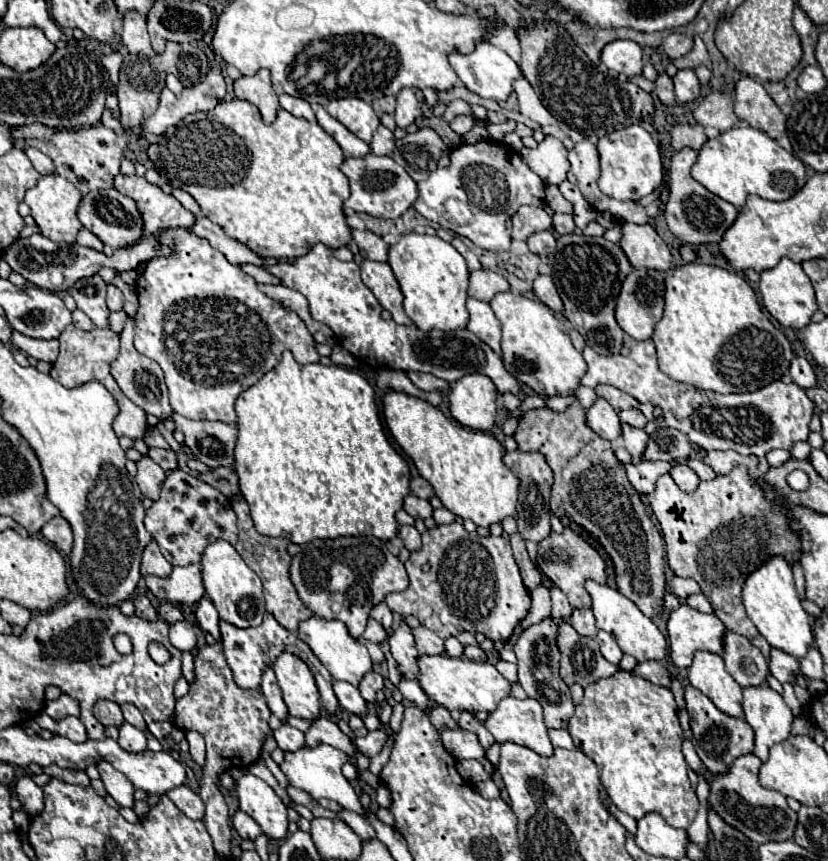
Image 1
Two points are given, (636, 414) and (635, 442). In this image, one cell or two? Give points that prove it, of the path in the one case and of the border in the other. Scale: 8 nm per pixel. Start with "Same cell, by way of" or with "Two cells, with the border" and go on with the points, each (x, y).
Two cells, with the border (621, 424), (627, 423), (632, 427), (645, 429)

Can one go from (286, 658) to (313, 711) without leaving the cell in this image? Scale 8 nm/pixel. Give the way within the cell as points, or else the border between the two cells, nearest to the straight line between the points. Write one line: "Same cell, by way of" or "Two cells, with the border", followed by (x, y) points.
Same cell, by way of (297, 680), (304, 701), (313, 709)

